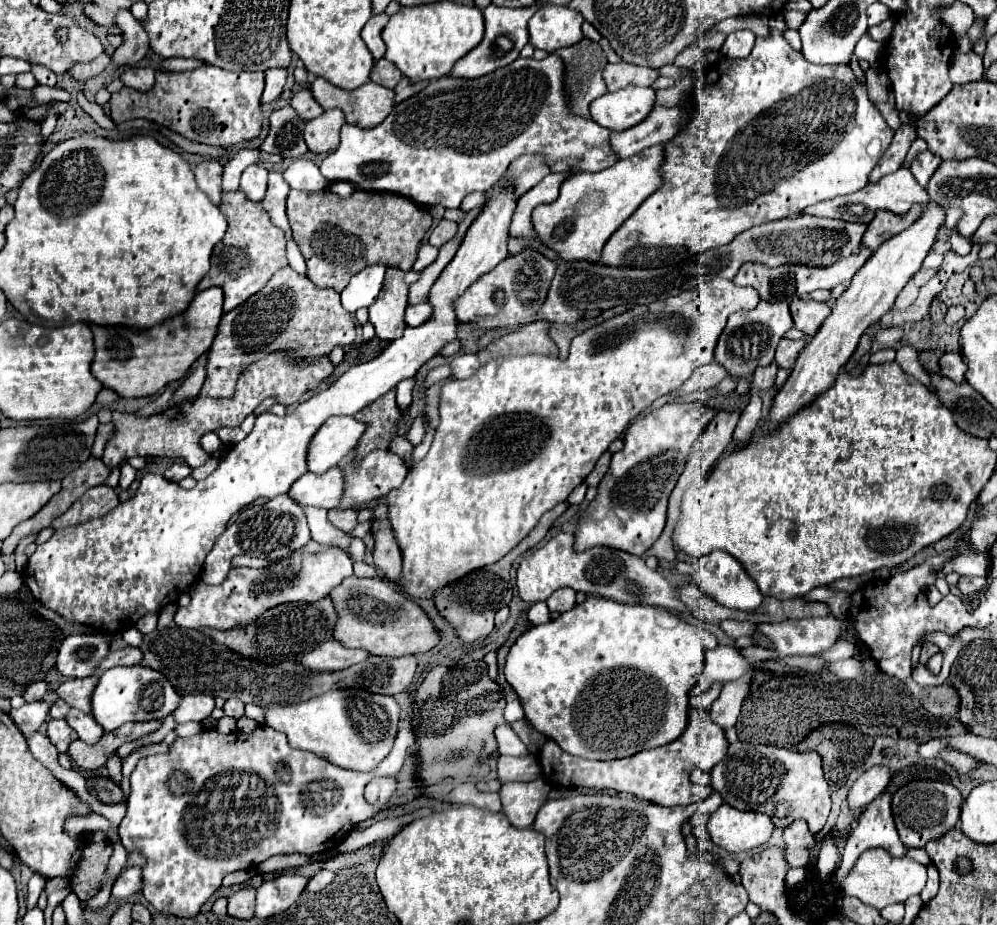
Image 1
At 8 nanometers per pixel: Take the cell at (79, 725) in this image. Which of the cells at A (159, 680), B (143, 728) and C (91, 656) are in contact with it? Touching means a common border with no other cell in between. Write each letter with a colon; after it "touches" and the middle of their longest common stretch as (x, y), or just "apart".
A: touches (98, 722)
B: touches (89, 742)
C: apart

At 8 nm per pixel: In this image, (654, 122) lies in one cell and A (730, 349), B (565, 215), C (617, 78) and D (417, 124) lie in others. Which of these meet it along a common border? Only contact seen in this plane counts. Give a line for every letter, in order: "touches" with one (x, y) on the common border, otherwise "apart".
A: apart
B: touches (642, 150)
C: apart
D: touches (610, 146)

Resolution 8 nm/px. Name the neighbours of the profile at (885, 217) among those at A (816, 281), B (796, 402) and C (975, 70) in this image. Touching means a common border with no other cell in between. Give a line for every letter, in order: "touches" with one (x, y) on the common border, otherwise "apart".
A: touches (867, 247)
B: touches (900, 231)
C: apart

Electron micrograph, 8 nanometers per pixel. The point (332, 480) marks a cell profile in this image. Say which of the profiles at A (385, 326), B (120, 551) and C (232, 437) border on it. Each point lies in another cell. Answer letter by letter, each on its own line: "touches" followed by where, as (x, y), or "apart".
A: apart
B: touches (294, 481)
C: apart

